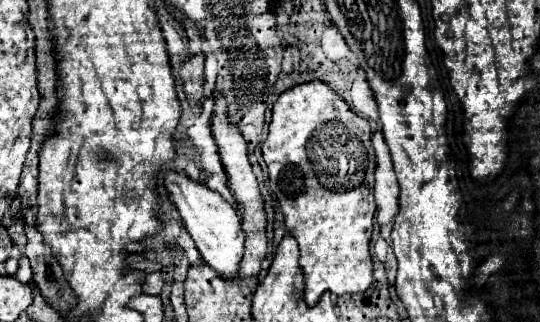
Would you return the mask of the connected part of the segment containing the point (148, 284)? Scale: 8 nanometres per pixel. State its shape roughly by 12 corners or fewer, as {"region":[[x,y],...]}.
{"region":[[160,273],[146,275],[140,285],[142,293],[158,295],[162,289]]}

